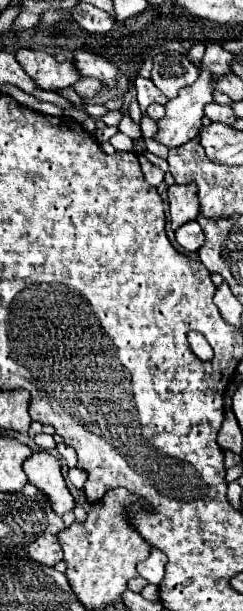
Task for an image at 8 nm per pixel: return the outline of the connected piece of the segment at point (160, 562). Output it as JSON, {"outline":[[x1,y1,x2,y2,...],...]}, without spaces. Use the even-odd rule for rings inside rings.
{"outline":[[151,548,149,558,137,564,139,576,143,576,149,584,159,584,163,580,163,576,165,576,165,570,163,570,165,562,167,562,167,556,161,550]]}

